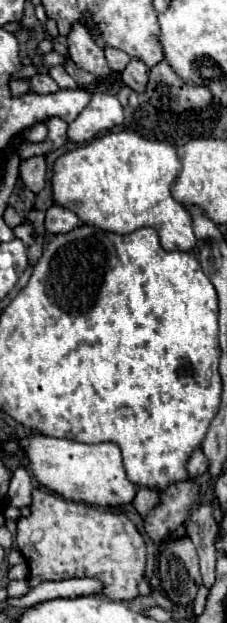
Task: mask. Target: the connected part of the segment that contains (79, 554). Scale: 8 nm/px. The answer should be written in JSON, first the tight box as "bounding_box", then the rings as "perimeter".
{"bounding_box":[16,490,146,600],"perimeter":[[[48,490],[32,492],[32,514],[18,520],[16,542],[18,550],[26,556],[30,578],[64,580],[64,578],[96,578],[102,582],[102,592],[112,600],[134,600],[138,584],[144,580],[146,544],[132,520],[114,510],[96,508],[84,502],[64,500]]]}

